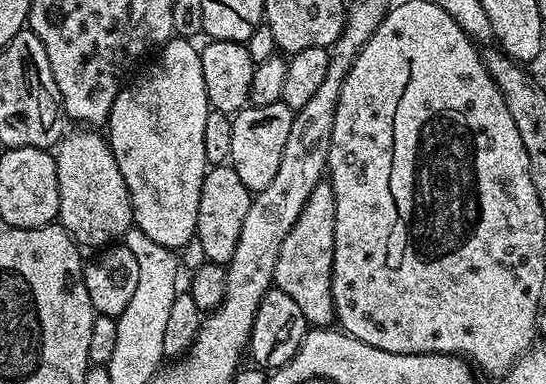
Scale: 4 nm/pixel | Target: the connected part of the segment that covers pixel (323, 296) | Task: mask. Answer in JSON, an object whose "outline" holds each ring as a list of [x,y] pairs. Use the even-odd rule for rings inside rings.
{"outline":[[[322,183],[311,191],[295,227],[291,231],[277,260],[276,288],[291,295],[303,311],[306,322],[313,327],[329,327],[334,324],[337,308],[333,298],[334,249],[336,247],[336,197],[332,184]]]}

